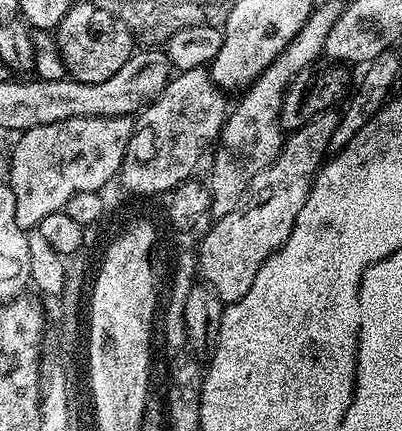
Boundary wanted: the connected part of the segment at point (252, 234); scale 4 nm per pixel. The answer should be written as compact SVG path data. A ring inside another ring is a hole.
M336 110L324 111L298 131L292 132L282 142L280 153L251 181L241 203L235 205L231 213L220 216L217 224L202 237L201 248L195 251L196 270L223 304L235 303L243 298L267 257L274 255L287 241L295 225L295 217L299 217L299 209L303 209L313 188L313 180L317 178L323 160L330 154L328 142L338 118Z

